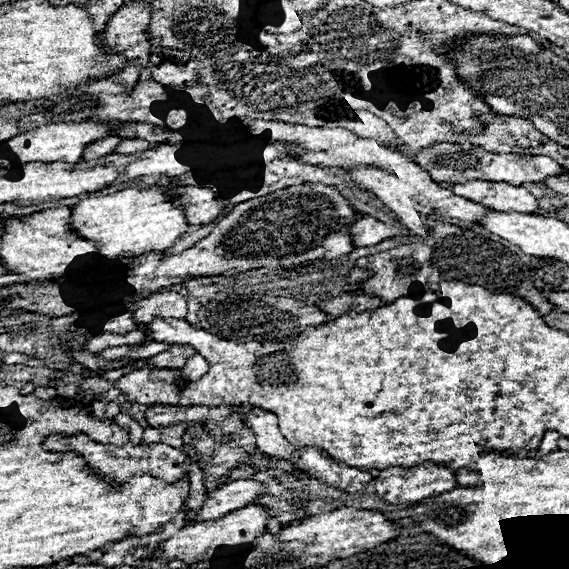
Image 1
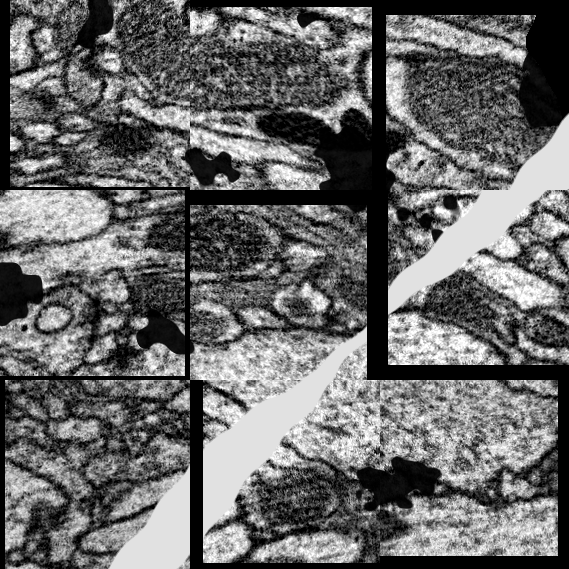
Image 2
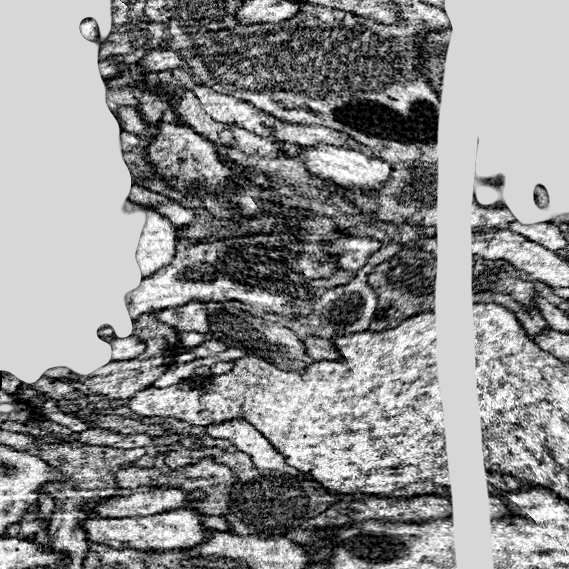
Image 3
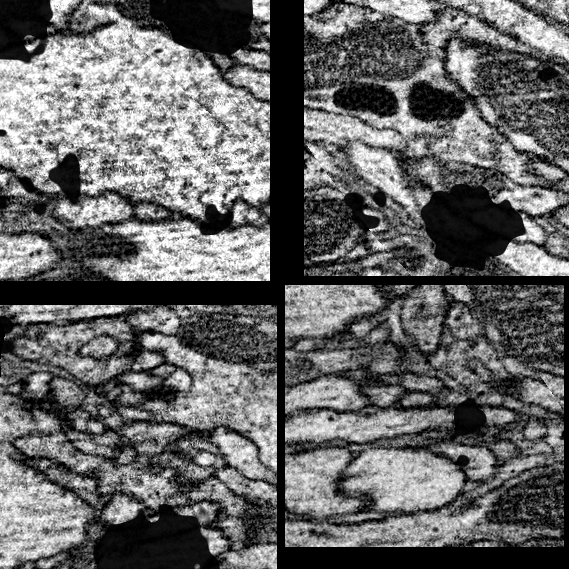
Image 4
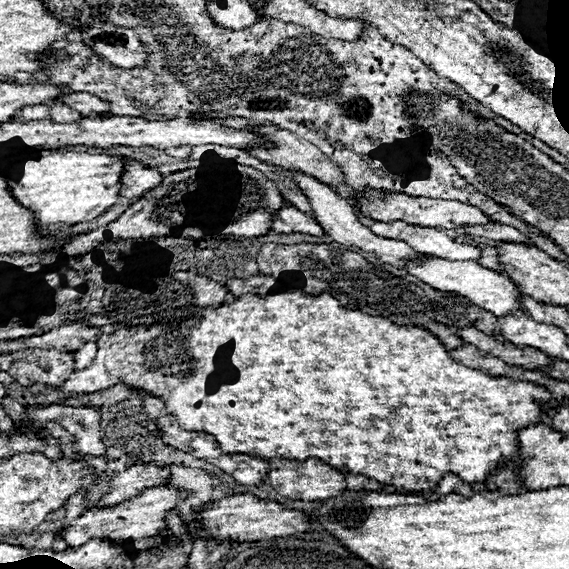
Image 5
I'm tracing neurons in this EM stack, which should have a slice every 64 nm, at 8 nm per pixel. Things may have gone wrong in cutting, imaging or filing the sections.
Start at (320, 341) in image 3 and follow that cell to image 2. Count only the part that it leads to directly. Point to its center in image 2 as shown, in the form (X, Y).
(258, 318)

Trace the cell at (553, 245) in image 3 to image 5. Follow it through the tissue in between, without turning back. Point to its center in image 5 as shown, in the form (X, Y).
(425, 240)

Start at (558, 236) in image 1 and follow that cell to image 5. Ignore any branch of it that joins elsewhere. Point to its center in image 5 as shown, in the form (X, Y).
(484, 287)

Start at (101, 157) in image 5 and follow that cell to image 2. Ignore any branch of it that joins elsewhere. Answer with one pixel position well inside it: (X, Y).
(32, 212)

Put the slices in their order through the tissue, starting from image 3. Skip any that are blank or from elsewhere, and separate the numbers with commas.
3, 2, 4, 1, 5

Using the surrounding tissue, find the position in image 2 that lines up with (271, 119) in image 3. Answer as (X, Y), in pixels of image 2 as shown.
(207, 132)

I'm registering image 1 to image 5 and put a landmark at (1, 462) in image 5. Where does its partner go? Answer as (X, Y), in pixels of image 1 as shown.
(115, 481)

